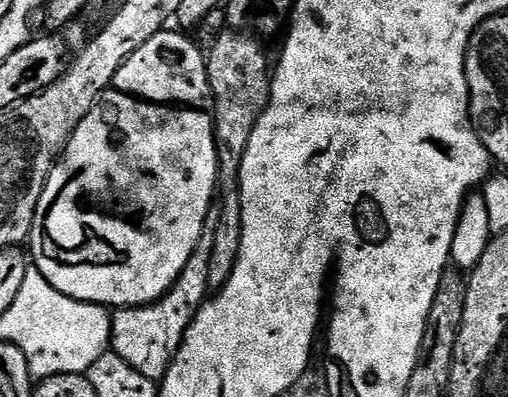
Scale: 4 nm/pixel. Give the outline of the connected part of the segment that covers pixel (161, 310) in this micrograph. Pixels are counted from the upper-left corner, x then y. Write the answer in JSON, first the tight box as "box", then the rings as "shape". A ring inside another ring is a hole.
{"box":[111,199,223,381],"shape":[[[215,199],[208,209],[200,242],[187,261],[172,288],[157,301],[149,305],[118,308],[112,314],[111,349],[123,358],[130,367],[145,377],[159,381],[169,370],[170,363],[185,337],[186,329],[193,322],[195,315],[201,309],[209,293],[208,268],[210,266],[212,244],[215,241],[215,229],[219,225],[223,213],[223,203]]]}

